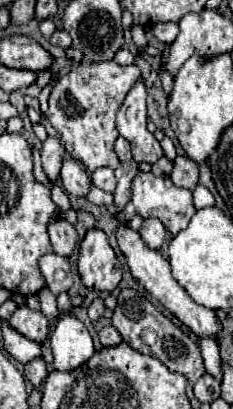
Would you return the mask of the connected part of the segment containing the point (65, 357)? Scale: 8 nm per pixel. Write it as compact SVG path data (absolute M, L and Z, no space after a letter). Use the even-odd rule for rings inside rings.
M72 312L56 320L50 344L56 370L74 370L94 354L88 328Z

